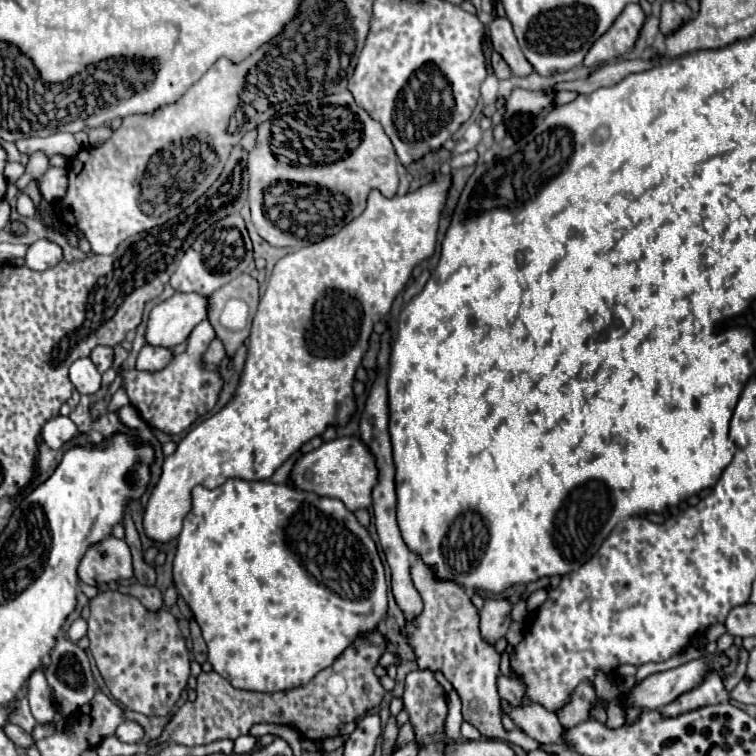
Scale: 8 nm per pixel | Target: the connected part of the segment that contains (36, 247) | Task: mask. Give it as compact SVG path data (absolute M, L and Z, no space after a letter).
M39 240L29 246L25 254L25 266L31 270L47 270L61 262L61 248L49 240Z

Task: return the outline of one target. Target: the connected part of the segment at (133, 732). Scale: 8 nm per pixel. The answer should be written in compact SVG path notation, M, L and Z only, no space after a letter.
M125 720L125 722L117 728L115 736L117 736L121 742L135 744L135 742L139 742L139 740L143 738L143 728L141 728L137 722L133 722L133 720Z

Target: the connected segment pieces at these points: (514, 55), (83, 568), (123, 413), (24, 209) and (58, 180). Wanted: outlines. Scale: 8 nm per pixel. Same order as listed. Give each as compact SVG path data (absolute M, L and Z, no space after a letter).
M495 18L489 24L489 36L491 36L493 48L505 58L505 62L509 64L515 76L529 76L533 72L533 66L523 56L517 44L517 38L511 30L511 22L507 18Z
M107 536L99 544L89 546L79 562L77 576L89 586L129 580L133 576L129 546L113 536Z
M129 404L119 410L119 422L121 422L123 426L131 428L131 430L141 430L141 428L143 428L143 420L139 418L137 410L135 410L133 406L129 406Z
M19 194L16 210L21 216L27 216L27 218L33 218L33 216L37 214L37 208L35 208L33 200L31 200L27 194Z
M49 168L39 178L39 190L42 197L50 202L58 202L66 193L68 186L67 170L61 168Z

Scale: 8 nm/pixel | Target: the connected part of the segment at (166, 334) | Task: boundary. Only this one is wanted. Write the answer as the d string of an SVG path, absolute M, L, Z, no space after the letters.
M175 292L171 298L153 306L145 328L145 342L157 348L175 348L185 342L191 330L205 318L207 298L195 292Z

